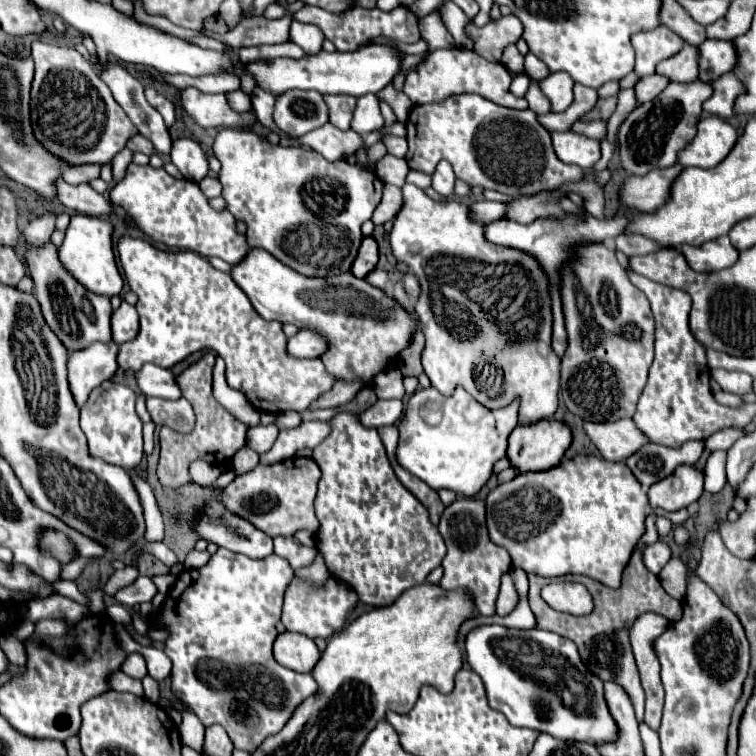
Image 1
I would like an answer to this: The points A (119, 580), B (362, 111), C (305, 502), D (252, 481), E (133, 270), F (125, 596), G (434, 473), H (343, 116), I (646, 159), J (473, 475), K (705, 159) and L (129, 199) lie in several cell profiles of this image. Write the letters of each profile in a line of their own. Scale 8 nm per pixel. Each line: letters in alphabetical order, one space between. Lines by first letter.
A
B
C D
E
F
G J
H
I
K
L

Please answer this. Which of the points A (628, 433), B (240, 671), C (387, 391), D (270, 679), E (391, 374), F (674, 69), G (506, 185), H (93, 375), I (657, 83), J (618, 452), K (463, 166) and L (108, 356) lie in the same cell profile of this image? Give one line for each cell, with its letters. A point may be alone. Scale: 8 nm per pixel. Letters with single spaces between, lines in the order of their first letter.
A J
B D
C E
F
G K
H L
I

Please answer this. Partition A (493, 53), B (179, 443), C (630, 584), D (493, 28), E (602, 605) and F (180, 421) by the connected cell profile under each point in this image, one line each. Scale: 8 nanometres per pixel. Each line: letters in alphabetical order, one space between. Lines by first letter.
A D
B
C E
F

